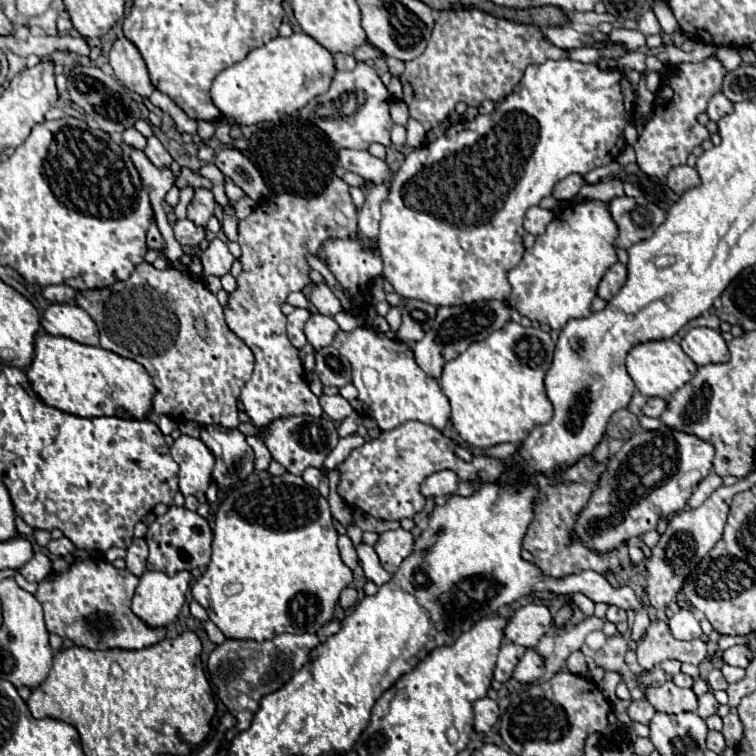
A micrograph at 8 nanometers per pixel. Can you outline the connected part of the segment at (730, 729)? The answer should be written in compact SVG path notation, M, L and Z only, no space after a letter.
M727 715L723 721L725 721L725 723L723 723L721 733L723 733L723 737L725 737L727 747L737 747L739 741L741 741L741 737L743 737L743 725L739 723L737 715Z

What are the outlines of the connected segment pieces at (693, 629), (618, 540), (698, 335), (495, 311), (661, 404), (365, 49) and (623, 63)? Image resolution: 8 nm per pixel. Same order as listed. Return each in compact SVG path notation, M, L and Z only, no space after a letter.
M679 609L671 619L669 619L669 631L675 639L679 641L691 641L699 639L703 635L697 617L689 609Z
M661 425L657 431L639 431L609 457L589 503L577 515L573 539L589 545L595 553L609 553L633 537L653 531L661 519L669 519L687 507L691 489L707 477L713 467L711 443Z
M695 327L681 339L683 351L697 363L697 365L709 365L709 363L725 363L729 359L727 343L719 335L719 331L709 327Z
M485 301L483 305L457 305L457 307L439 307L431 331L413 345L413 355L417 365L431 377L439 377L447 361L461 355L471 343L483 341L491 333L501 329L509 321L511 307L507 301Z
M651 397L647 401L647 405L643 407L643 413L649 415L649 417L661 417L661 413L665 411L665 407L667 407L667 399L663 399L663 397Z
M361 45L361 47L357 47L357 49L353 51L353 57L355 57L357 61L369 61L369 59L373 59L373 57L381 57L381 51L375 49L375 47L371 47L371 45Z
M640 52L626 53L617 60L617 67L623 73L636 70L641 74L646 71L646 56Z

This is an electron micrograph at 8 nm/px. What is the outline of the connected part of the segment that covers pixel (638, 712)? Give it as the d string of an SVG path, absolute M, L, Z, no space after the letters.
M639 699L639 701L631 701L627 713L629 713L631 721L639 721L639 723L647 725L651 721L651 717L655 715L655 709L653 709L653 705L649 705L647 699Z

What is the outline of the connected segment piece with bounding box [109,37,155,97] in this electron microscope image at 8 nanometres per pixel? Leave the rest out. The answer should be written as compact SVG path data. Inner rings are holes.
M121 37L113 43L113 49L109 53L109 63L115 71L115 77L133 93L139 93L141 97L149 97L153 93L153 85L149 81L147 65L143 57L139 55L137 47L127 39Z

